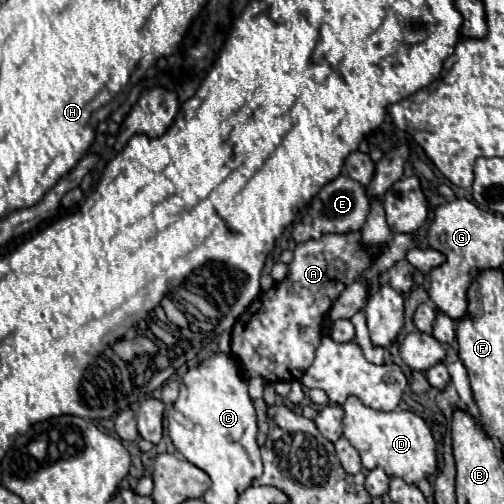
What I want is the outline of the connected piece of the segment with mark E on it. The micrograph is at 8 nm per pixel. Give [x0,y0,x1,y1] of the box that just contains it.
[292,174,370,242]

